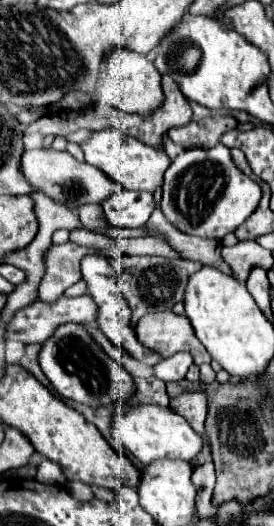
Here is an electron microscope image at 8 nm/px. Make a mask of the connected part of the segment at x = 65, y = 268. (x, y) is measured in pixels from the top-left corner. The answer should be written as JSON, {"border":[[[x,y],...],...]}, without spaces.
{"border":[[[72,241],[62,245],[50,245],[46,251],[46,271],[40,281],[38,295],[42,301],[56,301],[70,285],[82,279],[80,261],[86,255],[100,255],[106,259],[122,259],[124,251],[120,247],[112,247],[108,251],[96,251],[90,247],[76,245]]]}

